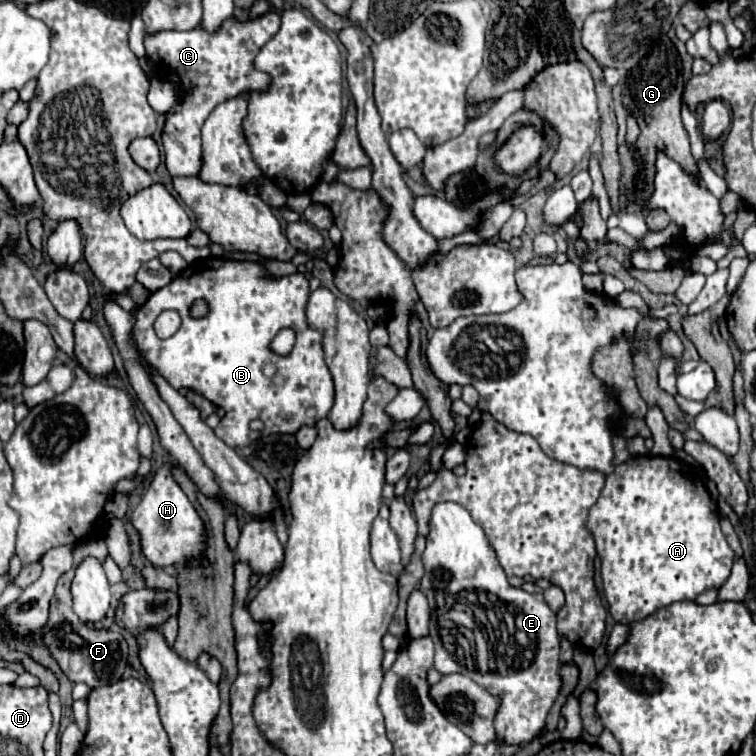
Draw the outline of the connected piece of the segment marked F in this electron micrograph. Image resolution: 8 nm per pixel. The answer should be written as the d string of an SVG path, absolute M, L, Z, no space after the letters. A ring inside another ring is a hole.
M92 538L88 542L82 542L76 548L74 568L68 570L66 574L62 574L62 578L56 584L56 592L54 592L54 598L50 604L50 620L44 628L44 644L50 648L52 656L56 658L56 662L64 670L64 674L70 678L70 682L84 682L90 688L98 688L98 686L114 684L122 678L122 672L126 668L126 658L128 658L128 646L126 646L126 640L122 638L120 632L92 630L72 610L70 584L74 578L74 570L78 566L78 562L82 562L82 558L88 558L88 556L94 556L100 562L104 562L104 558L108 556L104 538ZM76 638L78 638L78 642L76 642Z

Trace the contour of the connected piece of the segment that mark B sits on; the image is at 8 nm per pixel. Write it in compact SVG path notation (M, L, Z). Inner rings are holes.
M208 258L204 262L190 264L180 276L176 276L168 286L152 292L148 300L136 310L136 344L140 354L154 366L170 386L188 388L206 396L212 404L222 408L226 414L214 428L214 434L226 442L230 448L248 446L266 434L296 434L302 426L314 426L318 420L326 418L334 404L334 380L324 362L320 334L312 330L306 322L306 302L310 290L304 274L296 272L284 278L266 278L262 266L256 262L234 262L224 258ZM194 300L206 300L208 314L202 318L192 318L190 308ZM164 310L176 310L182 316L180 330L168 340L160 340L154 334L154 320ZM292 328L296 332L296 344L288 356L278 356L272 352L270 342L282 330ZM268 364L276 366L274 376L266 376L264 368ZM260 420L264 424L262 432L250 430L250 422Z

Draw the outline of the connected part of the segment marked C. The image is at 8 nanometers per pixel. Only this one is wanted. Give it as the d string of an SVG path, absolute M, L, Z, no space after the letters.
M268 12L266 16L250 22L226 20L218 34L208 34L202 28L192 32L158 32L146 36L146 54L158 70L160 78L172 80L184 94L178 106L166 112L164 126L164 152L166 166L172 176L198 176L202 168L202 140L200 130L212 108L228 98L248 94L248 90L266 90L270 76L254 68L258 50L278 32L280 16Z

